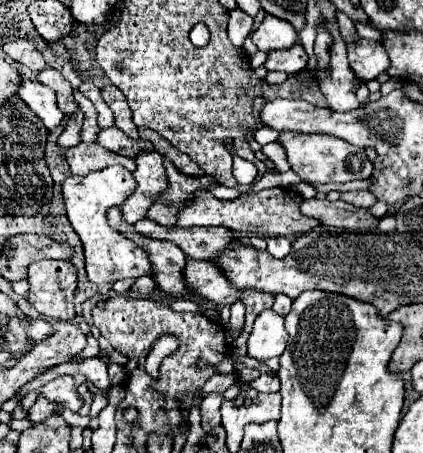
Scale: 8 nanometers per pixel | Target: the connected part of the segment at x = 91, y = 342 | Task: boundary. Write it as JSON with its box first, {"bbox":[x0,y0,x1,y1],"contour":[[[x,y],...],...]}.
{"bbox":[73,335,99,363],"contour":[[[87,335],[87,347],[85,347],[85,349],[79,353],[79,357],[73,359],[73,361],[75,361],[75,363],[81,363],[81,361],[85,361],[85,359],[89,359],[89,357],[95,357],[97,351],[99,351],[97,339],[95,339],[93,335]]]}

